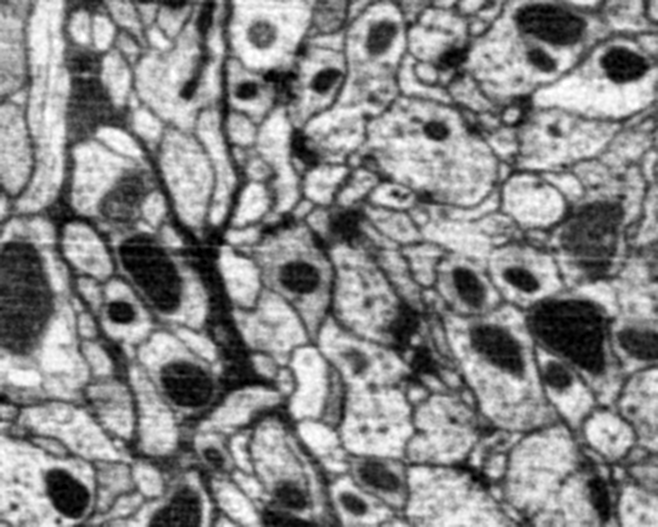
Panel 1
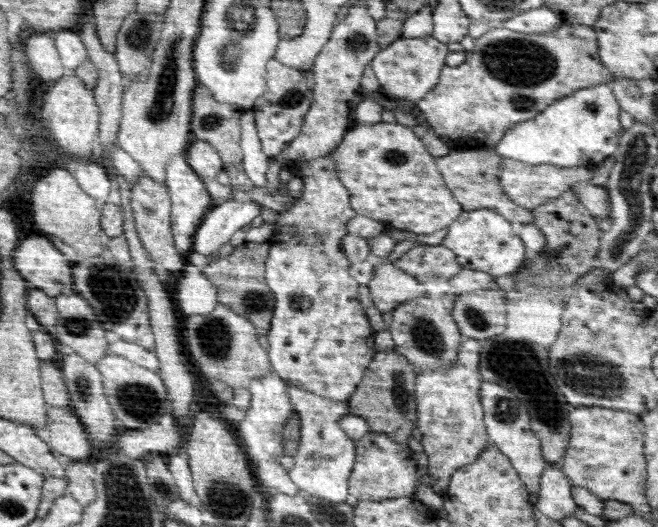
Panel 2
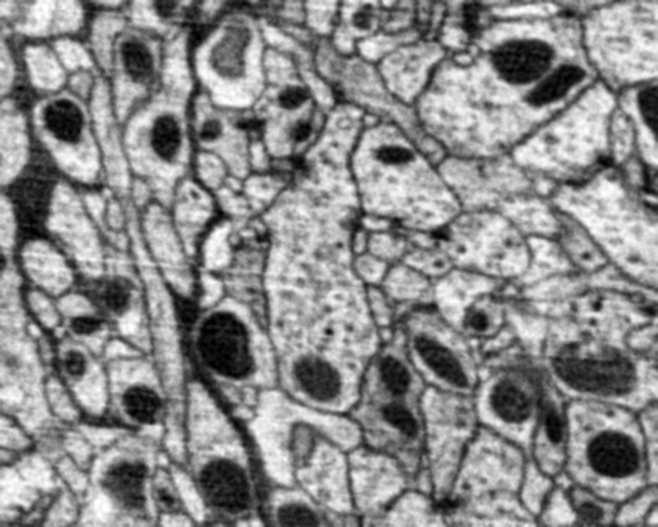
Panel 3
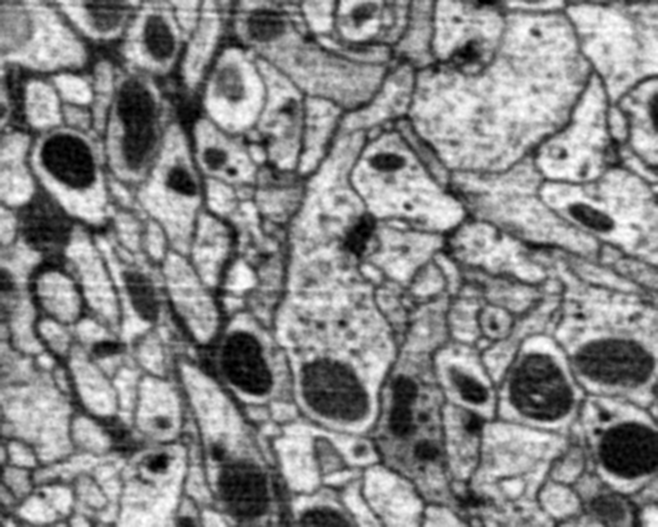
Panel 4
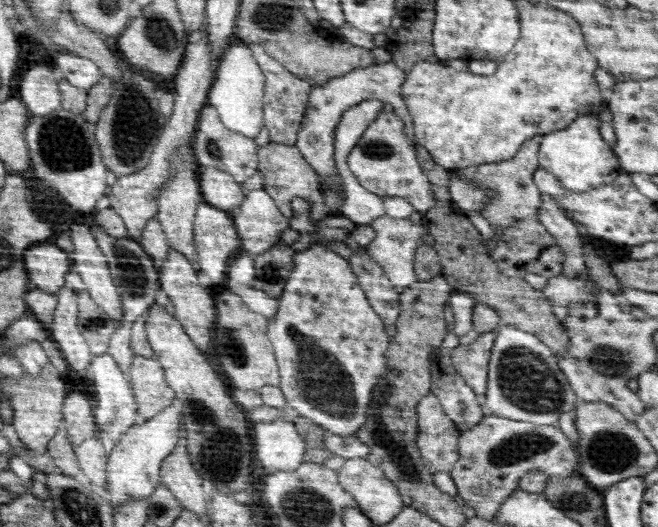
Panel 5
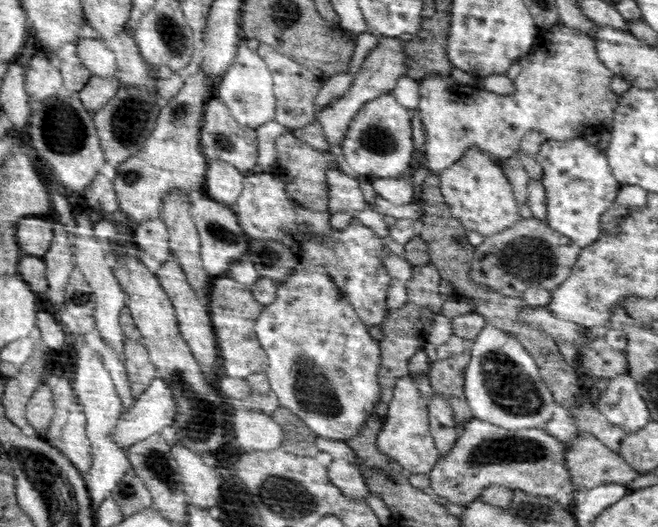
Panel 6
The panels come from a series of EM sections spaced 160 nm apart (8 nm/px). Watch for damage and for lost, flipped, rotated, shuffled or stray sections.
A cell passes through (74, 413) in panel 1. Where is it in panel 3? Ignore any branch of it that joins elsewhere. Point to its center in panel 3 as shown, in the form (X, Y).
(0, 431)

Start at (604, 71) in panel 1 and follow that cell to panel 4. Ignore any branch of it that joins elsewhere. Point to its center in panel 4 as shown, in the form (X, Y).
(580, 153)

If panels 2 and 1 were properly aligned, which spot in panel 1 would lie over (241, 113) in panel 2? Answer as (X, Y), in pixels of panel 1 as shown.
(278, 89)

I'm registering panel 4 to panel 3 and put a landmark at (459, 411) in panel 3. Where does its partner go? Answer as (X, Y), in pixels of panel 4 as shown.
(476, 416)

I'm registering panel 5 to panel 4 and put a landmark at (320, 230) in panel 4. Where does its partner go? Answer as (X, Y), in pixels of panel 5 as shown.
(313, 217)

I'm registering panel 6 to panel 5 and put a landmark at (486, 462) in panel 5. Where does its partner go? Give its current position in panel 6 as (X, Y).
(461, 467)

